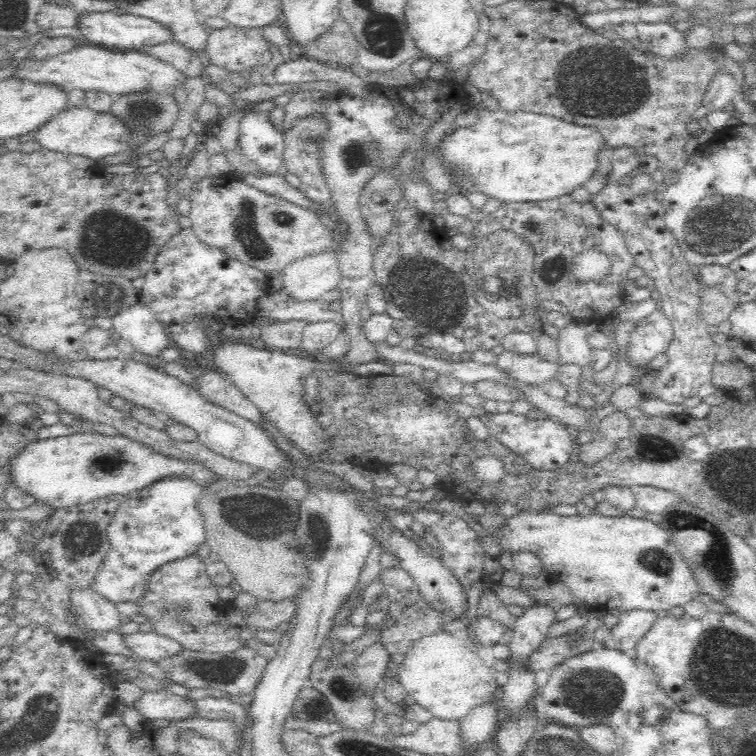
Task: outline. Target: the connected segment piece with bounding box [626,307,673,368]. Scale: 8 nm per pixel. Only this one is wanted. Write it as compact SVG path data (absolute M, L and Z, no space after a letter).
M658 307L633 328L630 350L626 353L630 362L643 368L645 362L663 353L672 340L673 329L665 312Z

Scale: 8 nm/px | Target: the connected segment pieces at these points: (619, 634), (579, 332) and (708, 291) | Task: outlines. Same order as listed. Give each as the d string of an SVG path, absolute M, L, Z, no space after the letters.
M629 610L617 613L619 622L611 632L611 642L624 653L636 657L636 646L646 637L659 617L650 610Z
M582 320L582 326L572 322L558 330L554 342L559 350L562 364L575 364L583 368L586 362L591 365L595 361L591 353L597 346L586 342L586 334L592 335L596 332L597 323L594 322L589 320L586 324L586 320Z
M704 285L700 293L700 316L710 325L718 325L728 320L738 301L726 296L713 286Z

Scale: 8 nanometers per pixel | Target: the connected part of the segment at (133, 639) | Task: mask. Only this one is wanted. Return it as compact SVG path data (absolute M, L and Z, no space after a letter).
M139 631L126 636L125 640L142 657L152 659L157 663L166 660L166 658L180 656L180 654L184 654L187 650L182 643L154 631Z

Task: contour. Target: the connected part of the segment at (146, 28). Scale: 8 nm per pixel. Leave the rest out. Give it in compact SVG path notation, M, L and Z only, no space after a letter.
M90 14L80 22L78 29L86 42L104 42L106 48L114 46L136 50L142 46L176 41L176 33L171 26L137 14Z

